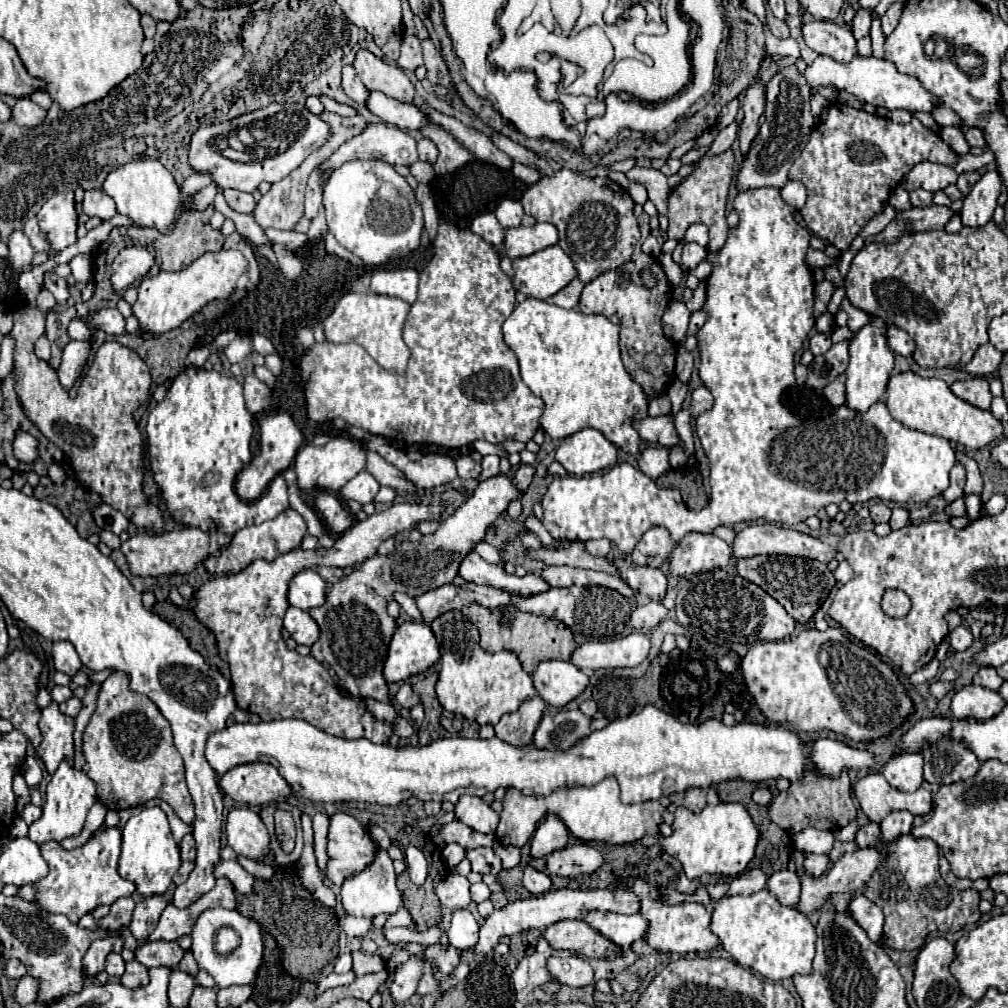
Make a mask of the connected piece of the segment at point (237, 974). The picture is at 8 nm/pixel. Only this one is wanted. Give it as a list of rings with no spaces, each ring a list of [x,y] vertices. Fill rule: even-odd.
[[[210,908],[210,910],[204,910],[200,914],[200,918],[196,920],[194,924],[194,930],[192,930],[192,952],[194,952],[194,958],[198,962],[200,968],[204,968],[216,982],[218,988],[226,988],[226,986],[240,986],[240,984],[252,984],[254,978],[256,978],[256,972],[258,972],[258,966],[262,962],[262,950],[264,950],[264,944],[262,944],[262,932],[260,932],[260,926],[250,920],[250,918],[244,918],[238,910],[226,910],[226,908]],[[222,926],[232,926],[238,934],[240,934],[240,946],[236,950],[232,950],[230,954],[226,956],[220,956],[216,950],[214,950],[214,940],[216,940],[216,932],[222,928]]]

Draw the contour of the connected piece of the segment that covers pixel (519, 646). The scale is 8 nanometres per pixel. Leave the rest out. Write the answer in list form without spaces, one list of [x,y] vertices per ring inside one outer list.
[[[472,604],[468,608],[468,618],[480,632],[480,646],[484,652],[510,650],[520,658],[522,668],[528,674],[532,674],[534,668],[544,660],[568,660],[576,648],[572,632],[562,622],[528,612],[520,614],[520,610],[514,606],[484,608],[480,604]]]

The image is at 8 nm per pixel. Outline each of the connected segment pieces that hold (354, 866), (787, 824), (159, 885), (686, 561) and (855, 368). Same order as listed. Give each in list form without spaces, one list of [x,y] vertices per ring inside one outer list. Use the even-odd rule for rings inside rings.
[[[336,812],[330,818],[328,828],[328,860],[330,882],[342,886],[342,882],[366,868],[376,856],[376,844],[362,824],[344,812]]]
[[[806,772],[804,780],[792,782],[788,790],[780,792],[768,806],[768,814],[774,824],[784,828],[790,834],[796,834],[808,826],[818,830],[836,832],[856,818],[856,808],[850,792],[848,772],[842,772],[840,778],[818,778],[814,772]]]
[[[144,808],[140,814],[132,816],[122,828],[122,854],[118,862],[118,872],[122,878],[134,882],[142,896],[160,896],[172,886],[172,876],[180,868],[178,846],[172,838],[168,818],[162,808]]]
[[[690,532],[672,550],[670,574],[692,576],[718,566],[728,566],[732,560],[732,546],[714,534]]]
[[[872,316],[872,322],[864,326],[850,344],[850,364],[846,368],[846,406],[856,412],[866,412],[886,392],[886,384],[894,368],[894,354],[884,336],[886,326],[888,324],[882,318]]]

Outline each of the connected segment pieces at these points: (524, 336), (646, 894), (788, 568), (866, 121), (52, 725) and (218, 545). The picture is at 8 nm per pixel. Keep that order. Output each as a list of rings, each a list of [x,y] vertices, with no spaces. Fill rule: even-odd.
[[[526,298],[514,308],[506,318],[504,340],[516,352],[520,362],[520,376],[524,384],[544,400],[544,414],[540,418],[542,430],[550,438],[566,438],[582,428],[600,430],[618,450],[626,454],[640,452],[640,436],[632,426],[632,420],[642,420],[648,416],[648,396],[642,386],[632,380],[620,360],[618,348],[618,324],[612,324],[602,314],[584,314],[578,308],[560,308],[544,300]]]
[[[638,878],[638,880],[628,880],[628,884],[634,886],[634,892],[640,896],[640,904],[642,904],[640,914],[650,922],[646,940],[650,942],[652,948],[662,950],[662,952],[674,952],[674,954],[696,954],[696,952],[712,950],[720,944],[718,936],[714,936],[712,930],[708,930],[710,912],[706,910],[706,906],[696,904],[696,902],[684,902],[684,904],[670,906],[658,898],[658,892],[650,882]]]
[[[754,556],[754,558],[738,560],[736,568],[738,568],[738,576],[754,582],[772,598],[776,598],[790,612],[790,616],[800,624],[806,624],[814,616],[814,612],[822,606],[828,592],[836,584],[834,574],[826,568],[826,564],[818,560],[808,560],[808,558]]]
[[[832,102],[828,106],[826,120],[814,128],[802,156],[790,168],[790,178],[800,180],[808,190],[808,200],[800,212],[808,230],[812,230],[818,238],[828,240],[836,248],[846,250],[868,220],[884,210],[892,188],[898,186],[902,176],[924,160],[956,166],[960,156],[936,132],[924,128],[918,118],[912,118],[908,124],[896,124],[890,118],[880,118],[864,110],[854,110],[846,104]]]
[[[52,702],[42,710],[40,730],[44,738],[36,752],[46,770],[54,774],[62,760],[74,760],[74,718],[62,714],[58,710],[58,704]]]
[[[178,528],[160,536],[136,534],[122,544],[122,552],[130,564],[134,576],[164,576],[164,574],[190,574],[200,560],[208,556],[220,556],[220,552],[230,544],[230,536],[220,528],[200,530],[200,528]]]

